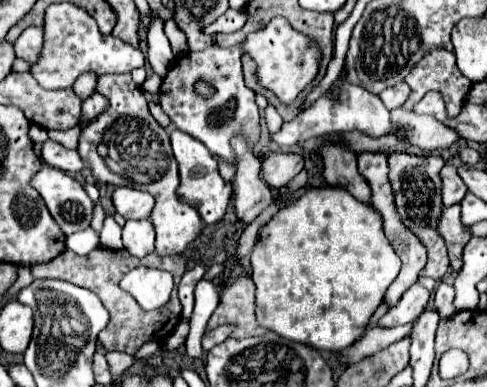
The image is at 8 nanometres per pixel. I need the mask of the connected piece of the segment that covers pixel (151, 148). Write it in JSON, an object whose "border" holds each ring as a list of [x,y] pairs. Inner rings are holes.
{"border":[[[105,75],[99,81],[99,91],[109,99],[109,109],[99,119],[81,129],[79,153],[91,165],[91,173],[99,183],[125,185],[151,193],[157,203],[151,221],[157,231],[155,251],[159,255],[179,255],[189,243],[203,233],[201,215],[177,197],[179,173],[177,161],[171,153],[167,131],[151,117],[145,93],[131,75]]]}

